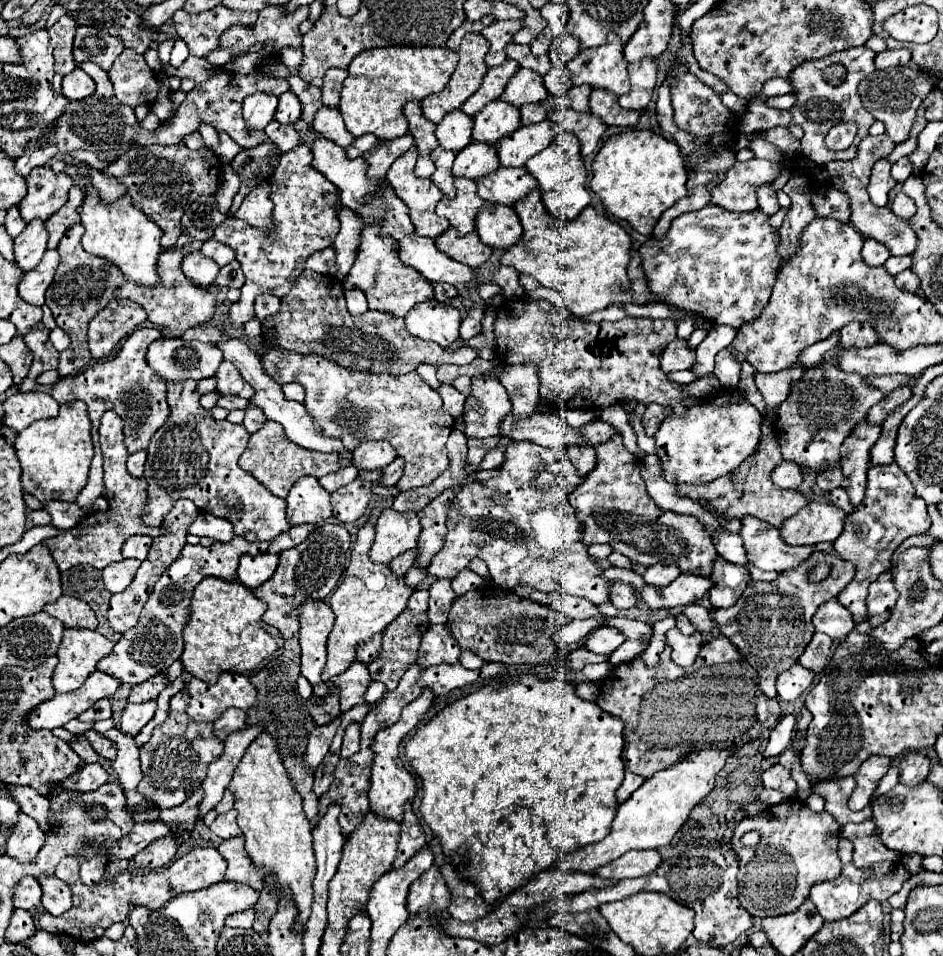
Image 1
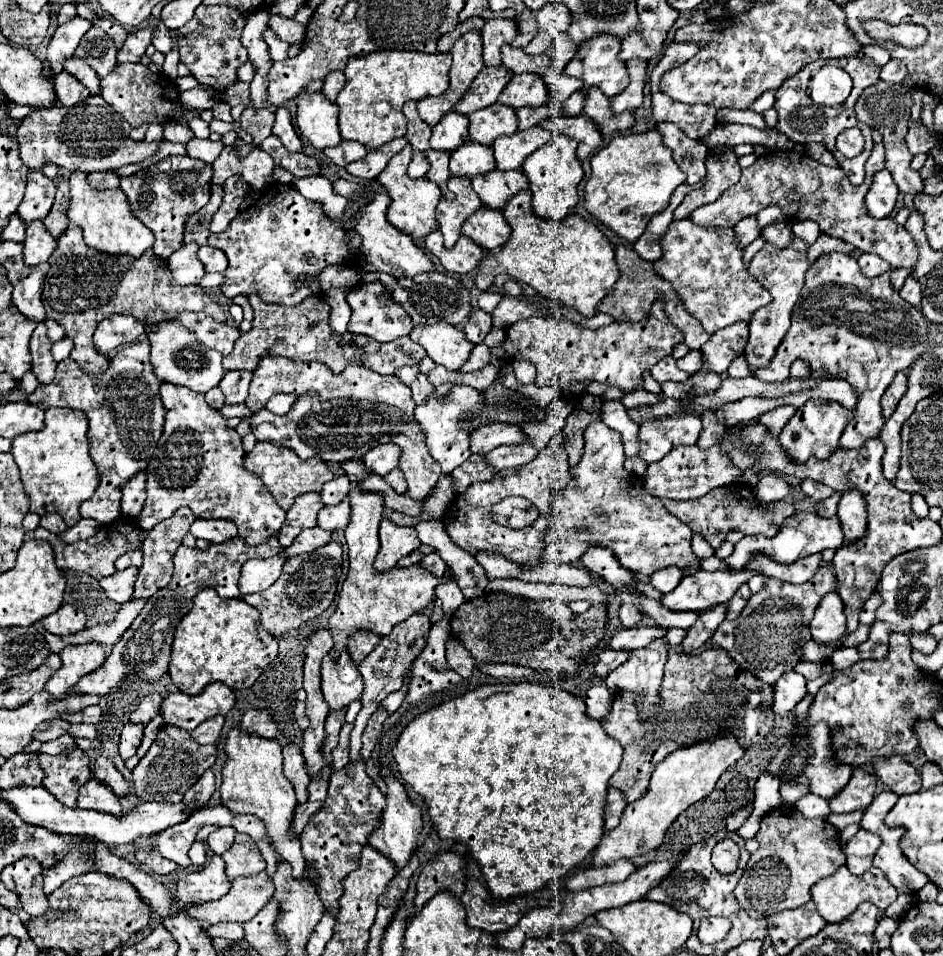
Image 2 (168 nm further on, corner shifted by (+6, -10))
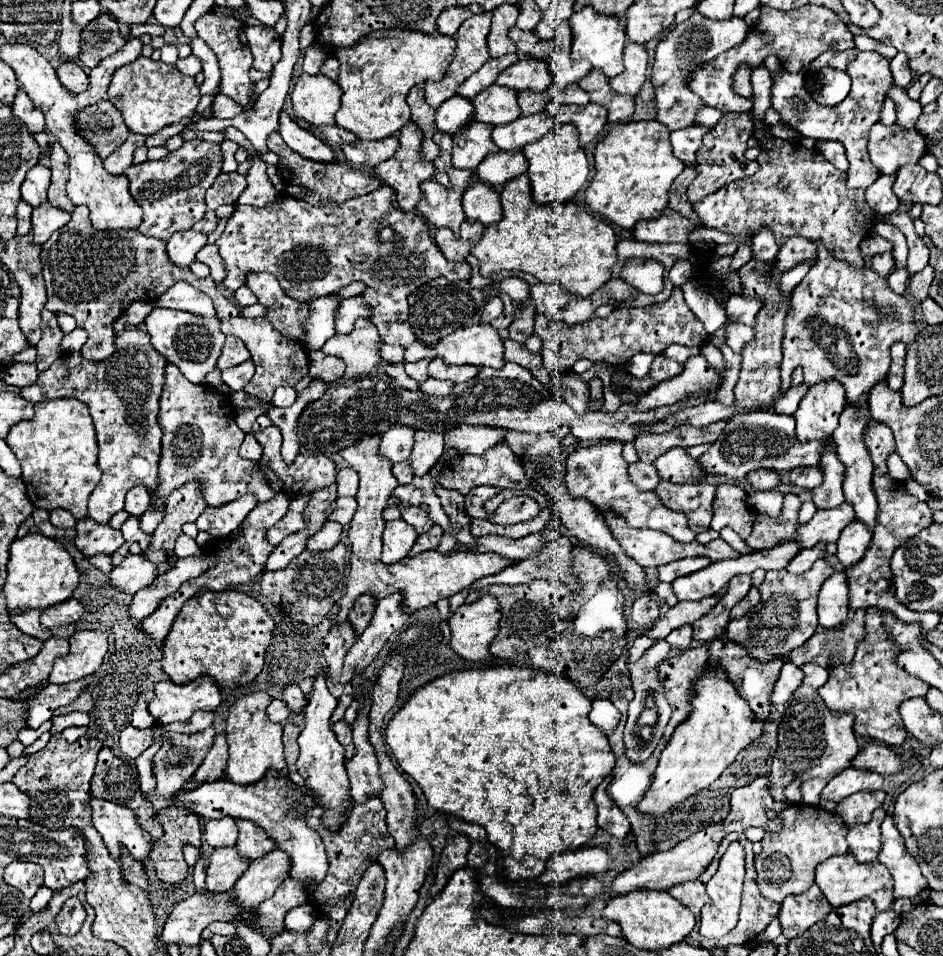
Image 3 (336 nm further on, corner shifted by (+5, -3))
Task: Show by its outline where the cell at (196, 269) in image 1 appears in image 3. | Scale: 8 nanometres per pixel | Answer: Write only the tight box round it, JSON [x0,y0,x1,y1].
[168,230,206,268]

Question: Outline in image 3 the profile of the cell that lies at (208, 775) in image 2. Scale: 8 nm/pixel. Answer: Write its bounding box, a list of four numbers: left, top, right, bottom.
[194,734,228,784]

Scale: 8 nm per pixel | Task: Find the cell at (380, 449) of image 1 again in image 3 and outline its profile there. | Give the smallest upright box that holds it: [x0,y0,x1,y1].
[378,426,414,462]

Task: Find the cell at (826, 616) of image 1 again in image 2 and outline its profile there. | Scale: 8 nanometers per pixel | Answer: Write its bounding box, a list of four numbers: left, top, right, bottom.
[809,591,845,643]

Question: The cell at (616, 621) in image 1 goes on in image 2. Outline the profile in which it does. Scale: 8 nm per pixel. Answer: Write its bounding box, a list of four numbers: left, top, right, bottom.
[605,639,667,719]

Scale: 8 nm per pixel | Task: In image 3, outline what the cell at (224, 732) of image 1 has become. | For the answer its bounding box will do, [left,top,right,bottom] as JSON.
[164,710,214,734]

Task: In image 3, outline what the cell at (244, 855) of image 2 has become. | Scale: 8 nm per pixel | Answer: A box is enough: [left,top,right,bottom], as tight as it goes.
[234,820,276,860]

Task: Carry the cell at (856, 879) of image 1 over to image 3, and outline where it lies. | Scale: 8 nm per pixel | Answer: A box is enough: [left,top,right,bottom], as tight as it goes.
[816,852,894,912]

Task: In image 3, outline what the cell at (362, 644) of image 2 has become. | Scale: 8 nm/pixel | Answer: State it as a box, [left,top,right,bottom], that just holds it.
[348,596,376,636]

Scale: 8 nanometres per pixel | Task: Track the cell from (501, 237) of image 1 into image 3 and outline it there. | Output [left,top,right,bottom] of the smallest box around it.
[462,176,502,226]

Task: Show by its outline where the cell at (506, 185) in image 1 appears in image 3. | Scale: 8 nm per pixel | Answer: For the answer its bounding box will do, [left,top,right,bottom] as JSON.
[476,152,528,190]

